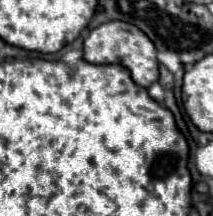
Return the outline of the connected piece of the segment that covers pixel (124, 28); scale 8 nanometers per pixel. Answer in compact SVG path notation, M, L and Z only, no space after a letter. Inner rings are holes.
M108 21L100 27L92 29L84 39L84 59L88 63L118 63L130 69L134 83L140 87L150 87L158 81L158 61L156 61L156 47L136 25L126 21Z

